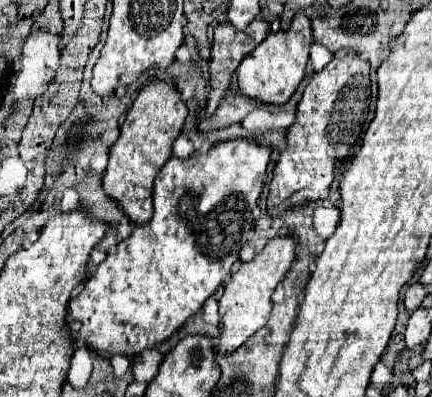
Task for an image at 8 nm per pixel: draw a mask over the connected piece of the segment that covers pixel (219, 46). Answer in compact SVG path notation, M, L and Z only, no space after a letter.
M255 18L245 30L235 30L229 22L219 24L215 28L215 38L213 38L213 48L211 48L211 64L209 64L209 74L211 74L211 92L207 98L207 116L211 116L219 104L219 100L223 98L225 90L231 84L231 74L237 70L237 66L241 64L241 60L255 50L257 44L261 44L265 40L269 32L269 22Z

